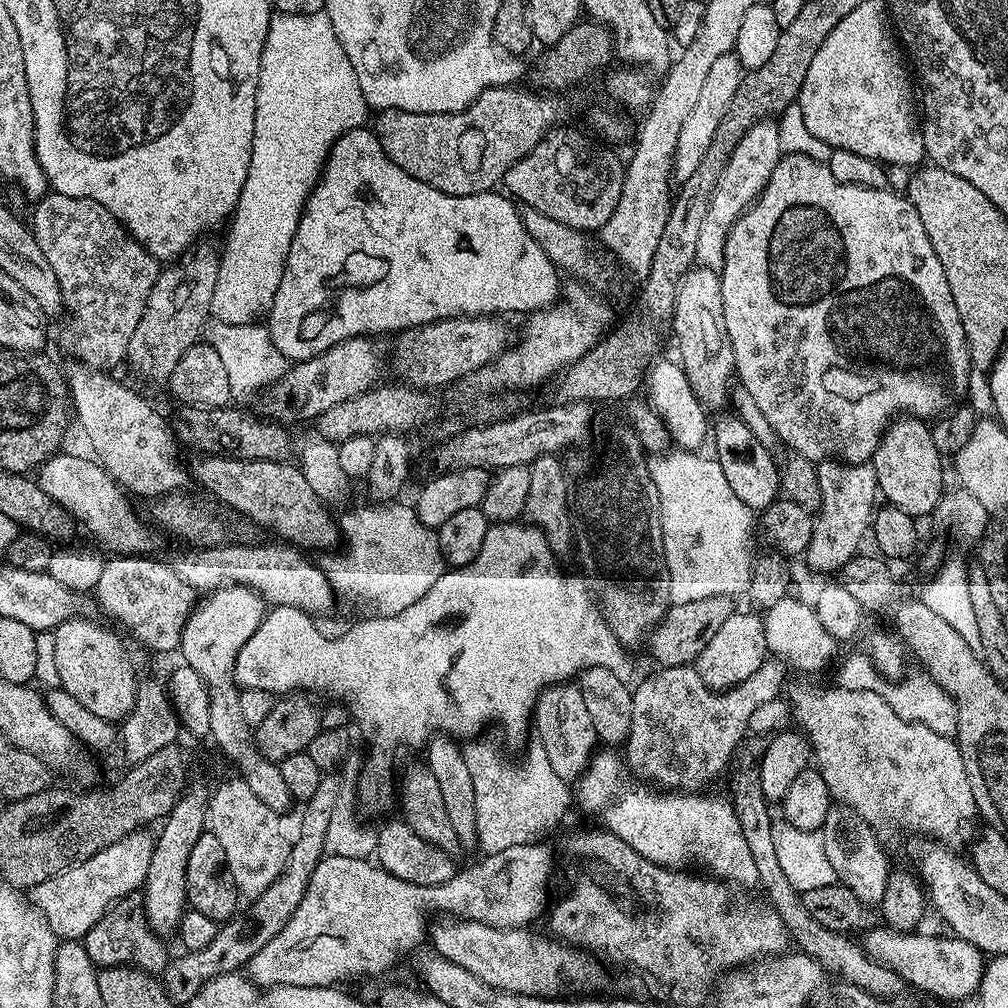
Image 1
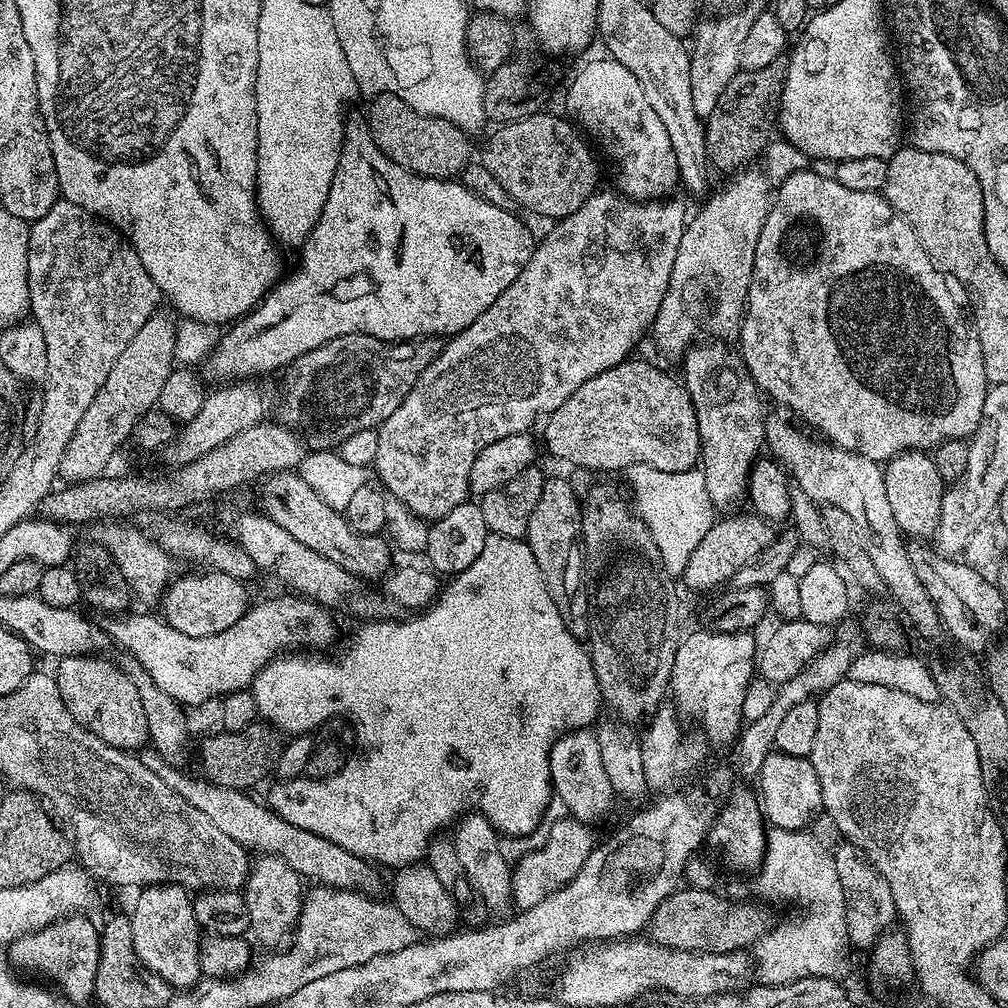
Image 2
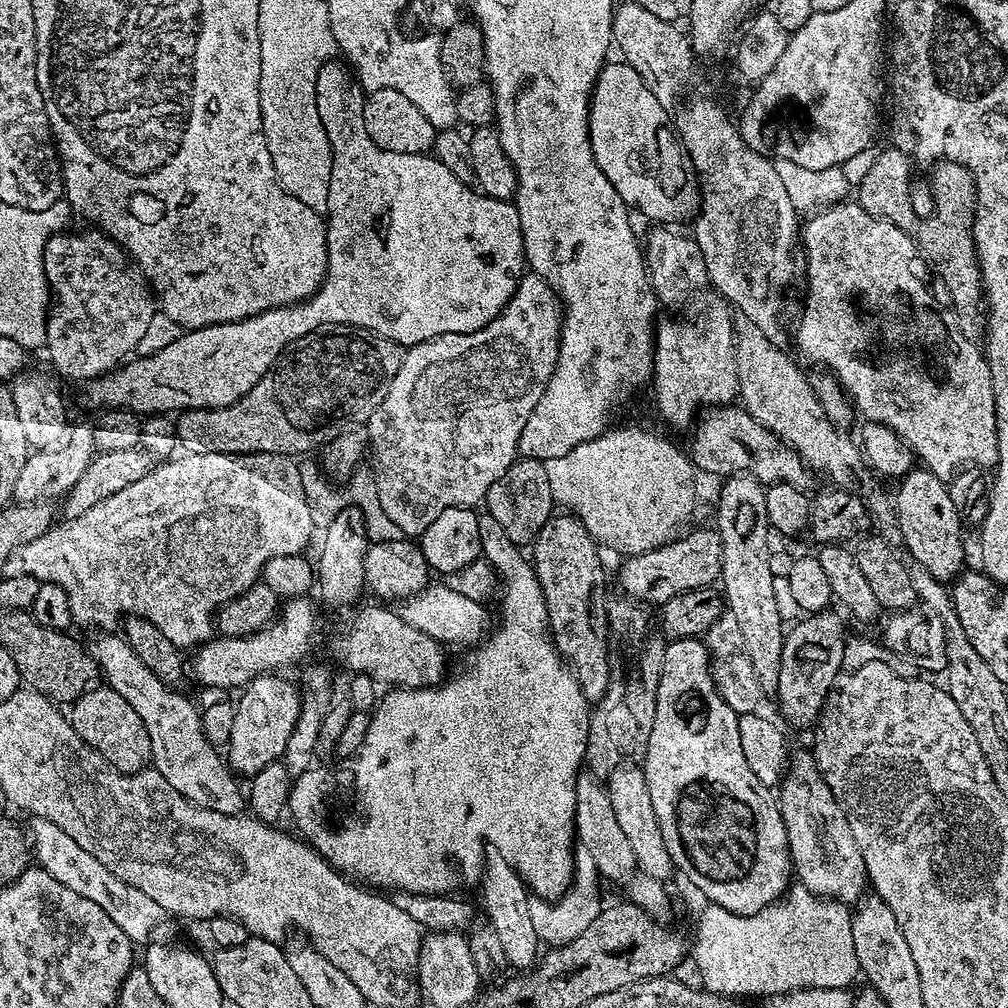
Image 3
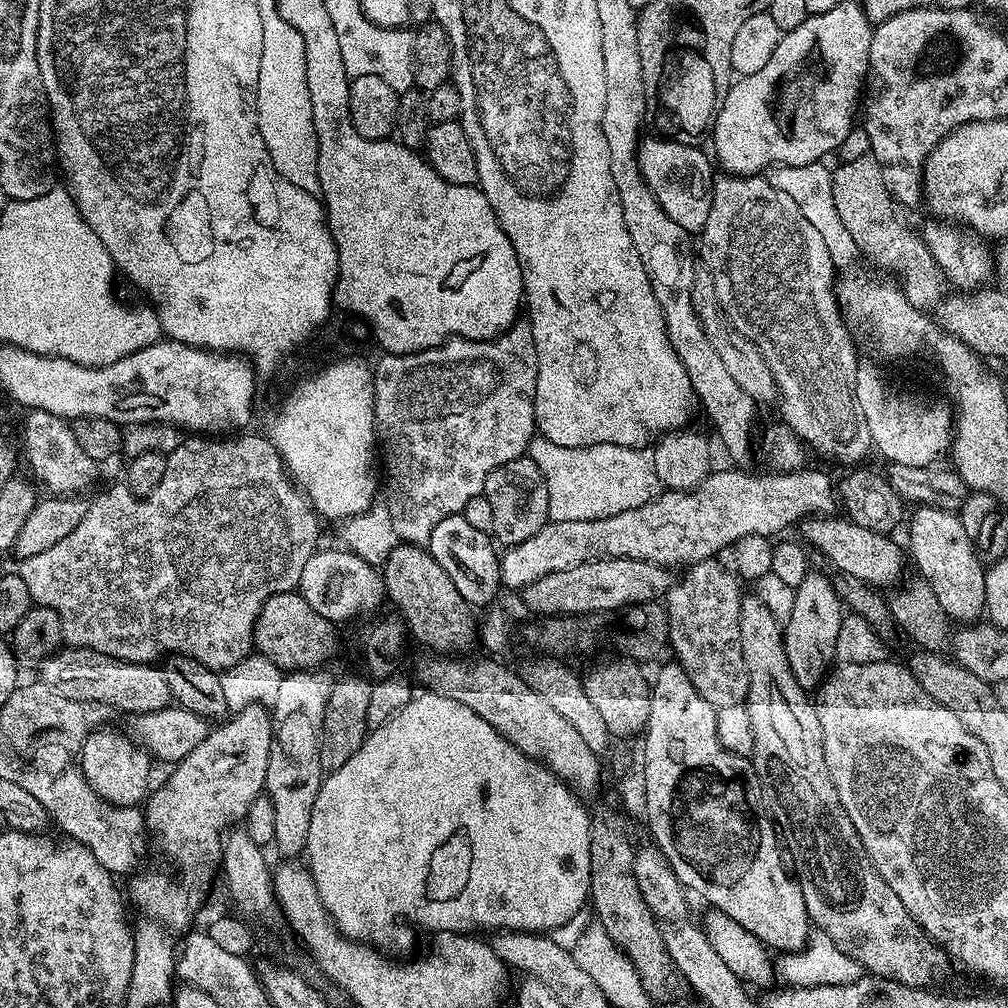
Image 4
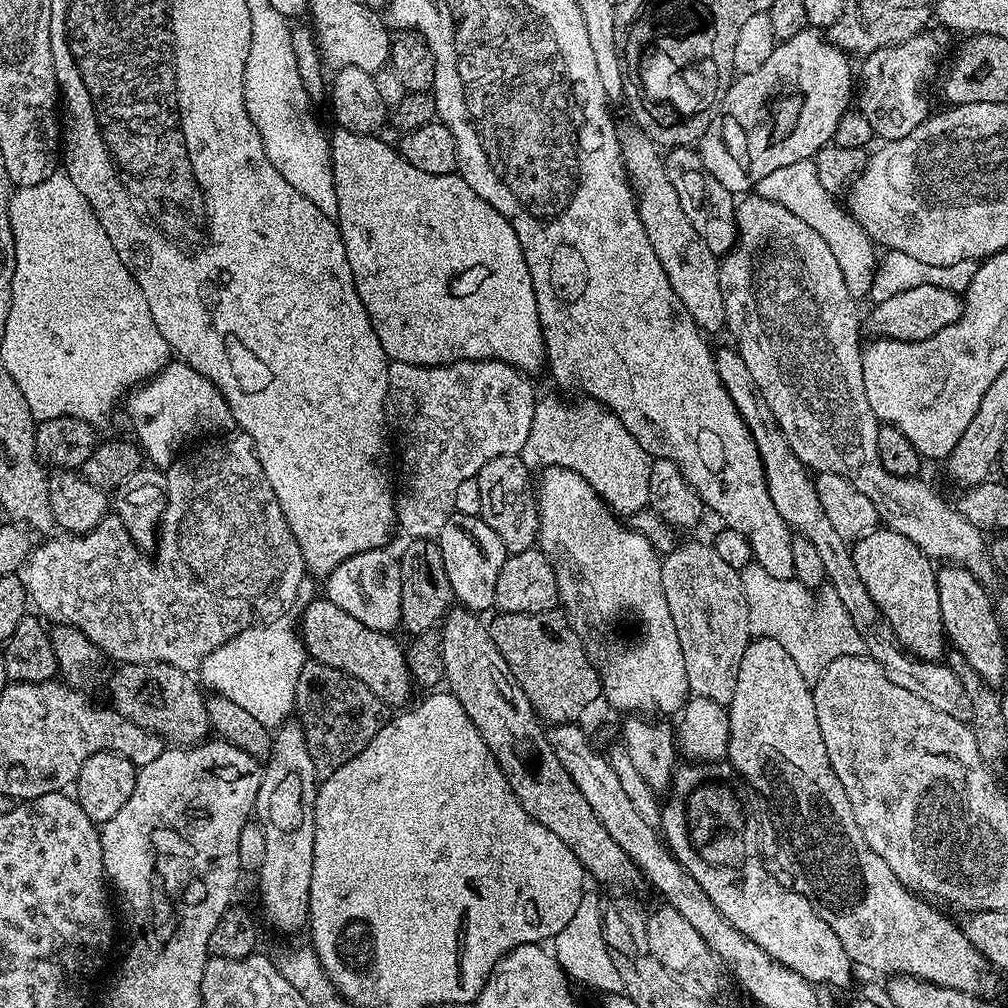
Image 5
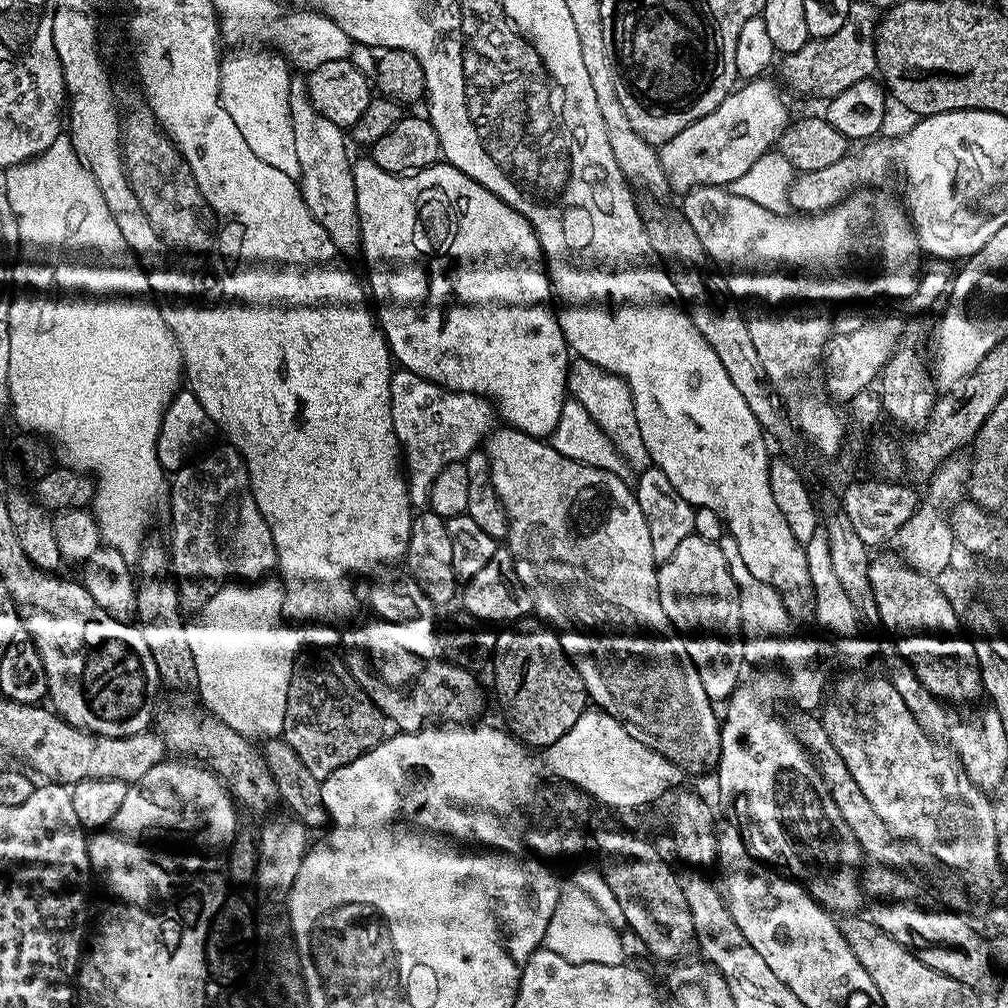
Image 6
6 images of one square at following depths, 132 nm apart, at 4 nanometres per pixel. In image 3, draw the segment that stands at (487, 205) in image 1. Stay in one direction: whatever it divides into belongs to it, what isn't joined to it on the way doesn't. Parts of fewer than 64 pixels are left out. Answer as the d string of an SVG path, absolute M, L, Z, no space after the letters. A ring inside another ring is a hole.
M326 62L320 68L320 73L316 79L316 101L318 102L318 118L322 118L322 130L326 130L326 138L330 142L332 147L332 169L330 170L330 194L328 195L328 211L326 213L326 227L328 230L328 272L324 275L324 281L320 284L320 289L316 291L313 296L309 296L307 300L299 304L289 304L286 308L271 308L266 310L262 314L257 316L251 316L245 320L239 320L233 324L215 324L214 326L206 326L205 328L193 328L191 330L185 331L181 336L178 337L174 342L170 342L170 346L166 346L166 350L158 350L157 352L150 352L141 355L139 358L141 360L136 360L137 358L129 359L127 362L120 365L118 368L113 368L112 371L105 374L105 376L97 376L96 379L87 381L86 388L88 388L88 400L92 404L108 404L109 409L115 410L118 408L126 408L129 412L135 412L137 414L145 414L144 412L152 412L148 414L160 414L156 412L172 412L175 413L177 410L187 410L190 408L225 408L230 406L234 402L238 402L238 398L242 398L246 393L248 393L256 383L263 378L267 372L272 368L272 365L280 359L280 355L287 350L293 342L298 338L302 338L306 334L311 332L317 332L318 329L331 326L333 324L347 324L350 328L365 328L371 332L376 332L380 336L384 336L387 340L392 340L394 343L401 346L411 346L413 344L421 344L427 340L432 340L435 336L441 336L442 334L466 334L467 332L473 332L478 330L482 326L486 326L490 321L492 321L496 316L500 315L501 310L507 306L510 302L510 298L514 294L514 290L518 286L521 276L525 275L526 272L526 261L524 258L524 243L522 242L522 226L520 225L520 219L518 218L518 210L516 209L515 203L506 200L496 200L493 196L485 196L481 194L475 187L469 186L467 183L460 181L454 173L452 173L446 165L443 164L442 160L437 159L435 155L425 154L419 152L418 154L398 154L397 152L391 152L390 150L382 150L375 144L370 138L370 134L366 134L366 122L364 121L364 98L365 91L360 87L360 81L356 79L355 75L350 71L349 65L344 62L339 62L340 64L332 64L333 62Z

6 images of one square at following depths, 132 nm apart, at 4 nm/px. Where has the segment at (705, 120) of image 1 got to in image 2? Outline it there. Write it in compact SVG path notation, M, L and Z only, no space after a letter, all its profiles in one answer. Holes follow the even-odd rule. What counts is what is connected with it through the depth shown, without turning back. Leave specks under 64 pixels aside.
M748 4L741 12L729 11L720 14L717 20L708 20L699 25L694 32L696 45L691 45L690 55L690 94L694 98L694 110L702 118L707 118L715 108L720 107L722 90L730 86L730 78L734 78L741 71L742 42L754 18L761 12L761 5Z

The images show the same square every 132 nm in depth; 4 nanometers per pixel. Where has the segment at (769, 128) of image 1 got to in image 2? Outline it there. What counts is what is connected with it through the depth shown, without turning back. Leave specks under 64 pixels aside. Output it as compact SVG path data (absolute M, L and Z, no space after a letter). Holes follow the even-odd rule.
M748 166L737 171L736 176L721 192L716 193L700 208L696 217L684 226L682 242L678 242L678 255L674 257L674 270L670 270L670 282L660 303L656 320L650 329L650 336L656 339L664 356L683 357L689 348L697 343L699 332L713 332L713 337L732 342L739 337L744 307L752 281L752 267L758 234L768 217L769 207L774 199L774 188L768 176L759 167Z

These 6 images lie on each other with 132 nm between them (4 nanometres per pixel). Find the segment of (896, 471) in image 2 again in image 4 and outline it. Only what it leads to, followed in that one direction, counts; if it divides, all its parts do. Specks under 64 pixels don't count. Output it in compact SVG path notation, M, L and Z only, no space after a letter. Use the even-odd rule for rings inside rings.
M920 506L913 512L916 513L913 514L912 521L910 516L906 524L906 548L910 553L911 563L913 560L920 571L917 572L919 579L925 580L930 590L934 590L934 598L938 598L938 606L942 606L949 621L959 622L964 626L979 621L986 612L986 564L974 550L959 515L931 506Z

